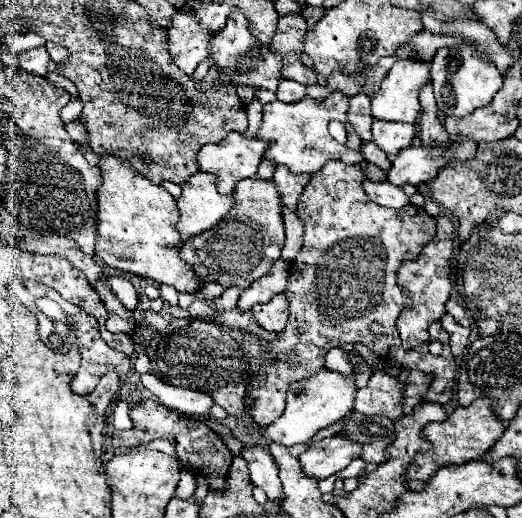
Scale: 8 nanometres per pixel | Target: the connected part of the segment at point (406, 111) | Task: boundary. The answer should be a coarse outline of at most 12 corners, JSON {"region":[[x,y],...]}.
{"region":[[396,59],[372,119],[416,123],[430,65]]}

